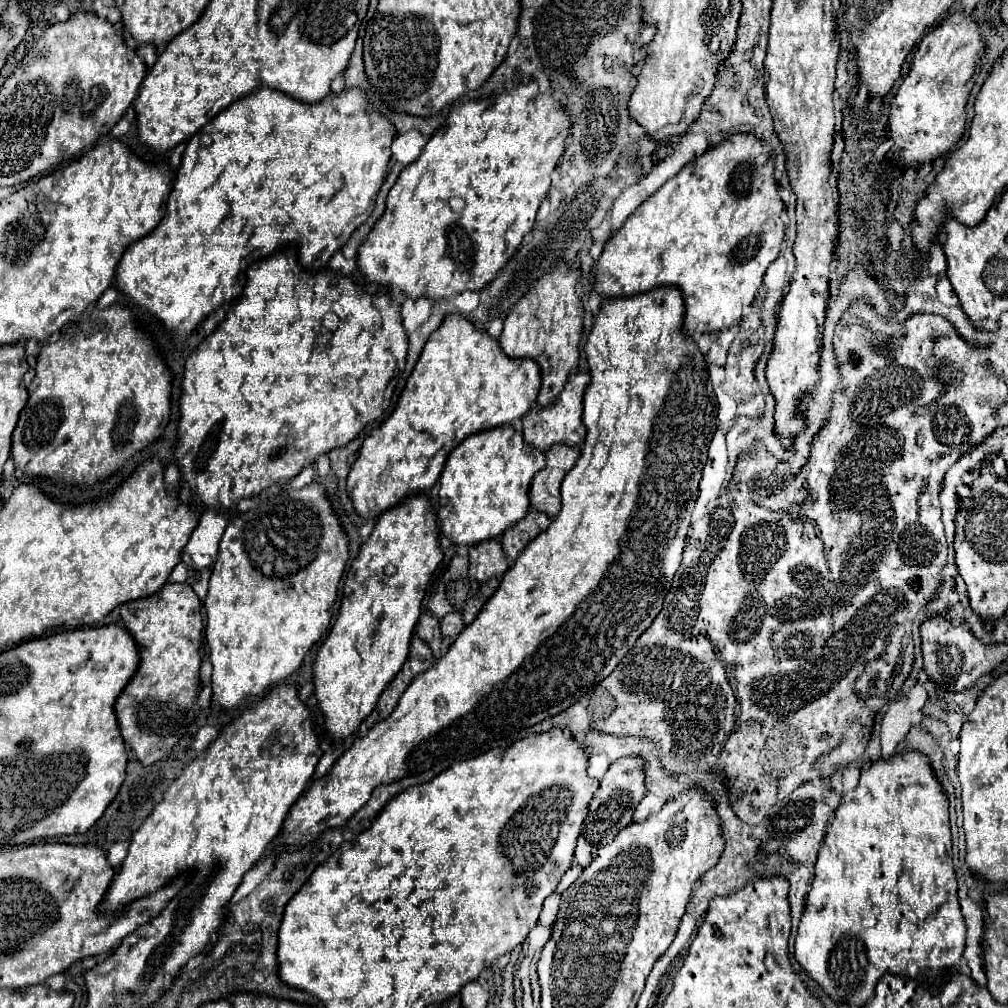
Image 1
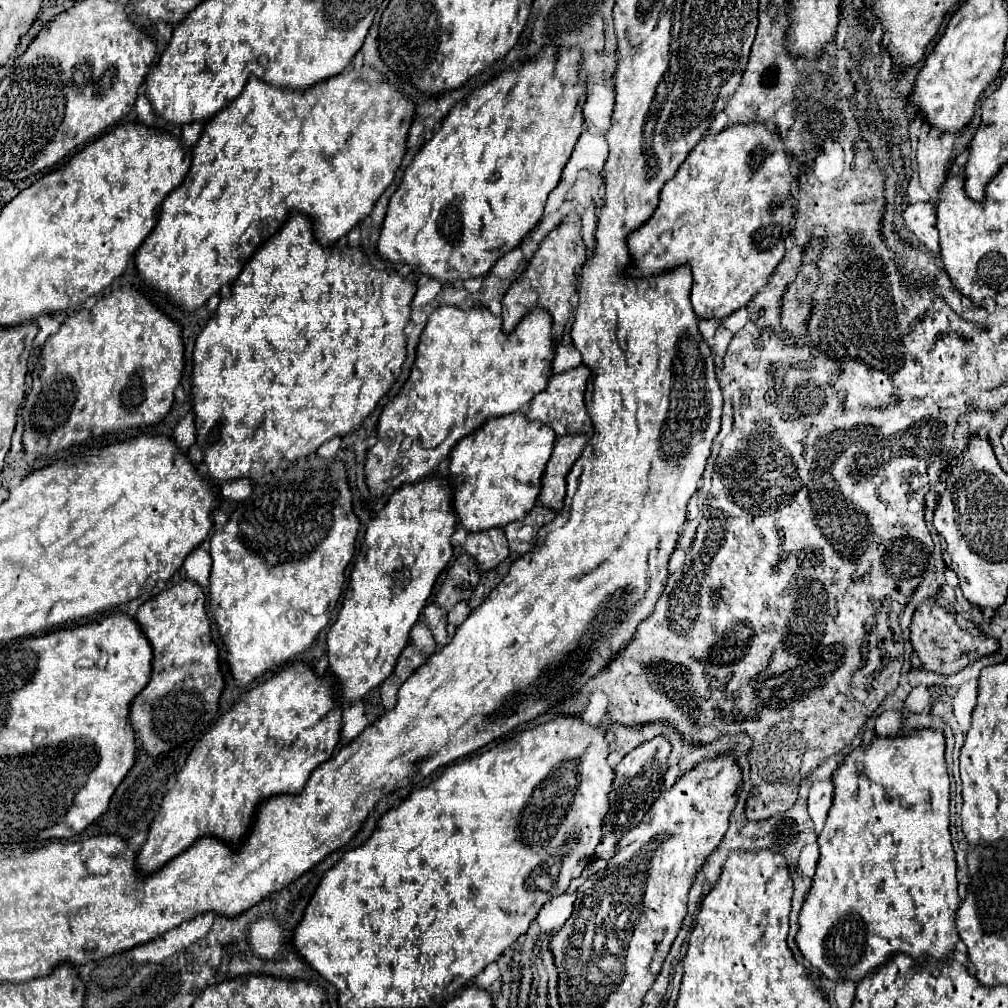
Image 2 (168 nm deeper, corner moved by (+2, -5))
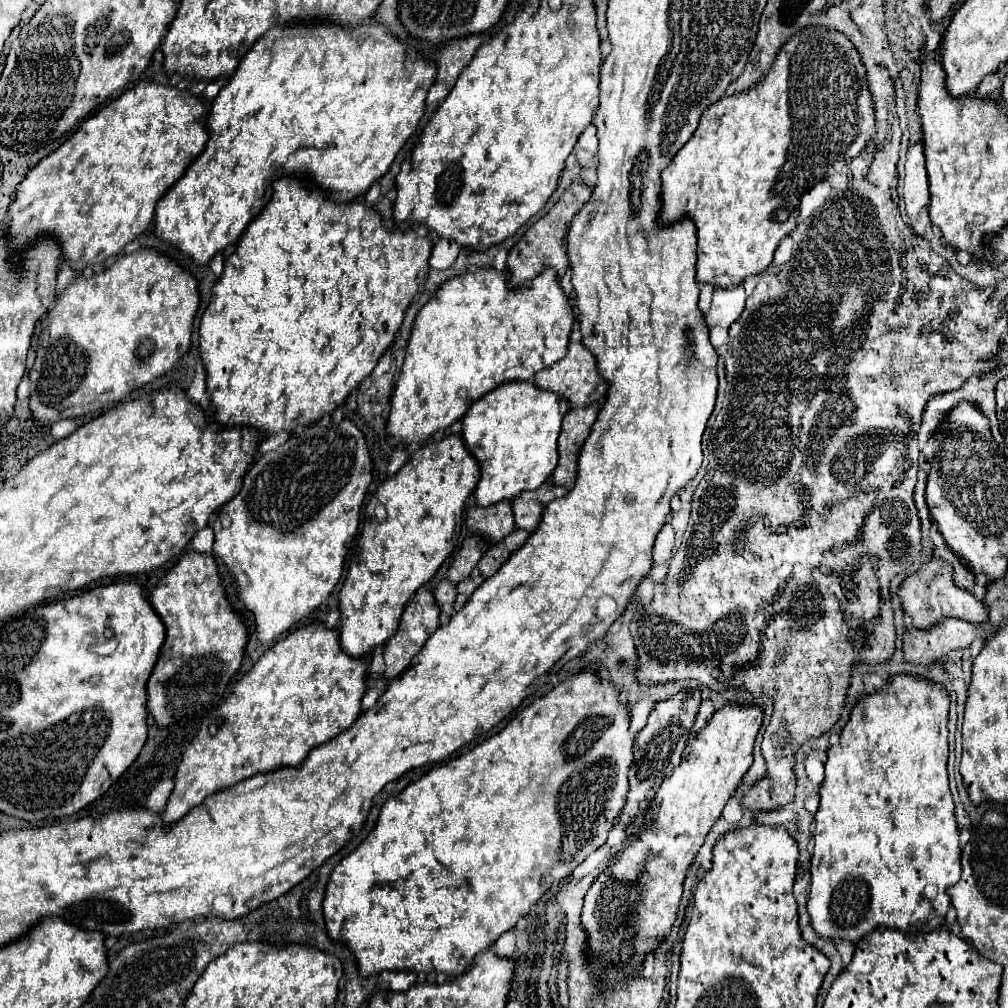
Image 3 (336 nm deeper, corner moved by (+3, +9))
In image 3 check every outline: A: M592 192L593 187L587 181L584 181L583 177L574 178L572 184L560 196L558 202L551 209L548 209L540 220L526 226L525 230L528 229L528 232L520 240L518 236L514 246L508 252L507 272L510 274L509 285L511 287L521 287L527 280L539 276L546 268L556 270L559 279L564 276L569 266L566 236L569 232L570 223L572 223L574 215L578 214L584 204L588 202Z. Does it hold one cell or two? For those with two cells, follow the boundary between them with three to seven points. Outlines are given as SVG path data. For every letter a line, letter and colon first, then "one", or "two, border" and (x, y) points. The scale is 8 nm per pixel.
A: one

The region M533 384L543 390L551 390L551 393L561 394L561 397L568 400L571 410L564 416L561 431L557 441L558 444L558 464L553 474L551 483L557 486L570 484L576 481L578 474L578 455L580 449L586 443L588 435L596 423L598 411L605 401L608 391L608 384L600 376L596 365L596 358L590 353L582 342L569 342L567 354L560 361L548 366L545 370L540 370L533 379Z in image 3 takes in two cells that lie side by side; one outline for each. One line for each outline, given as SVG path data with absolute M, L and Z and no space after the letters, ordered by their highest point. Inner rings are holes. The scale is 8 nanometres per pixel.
M569 342L566 356L545 370L540 370L533 379L533 384L540 389L551 390L551 393L561 394L571 407L603 404L608 391L608 384L597 369L596 358L582 342Z
M595 403L595 405L571 407L564 416L557 441L559 459L551 474L551 483L563 486L570 484L572 480L576 481L578 455L590 435L593 424L596 423L601 405L601 403Z

